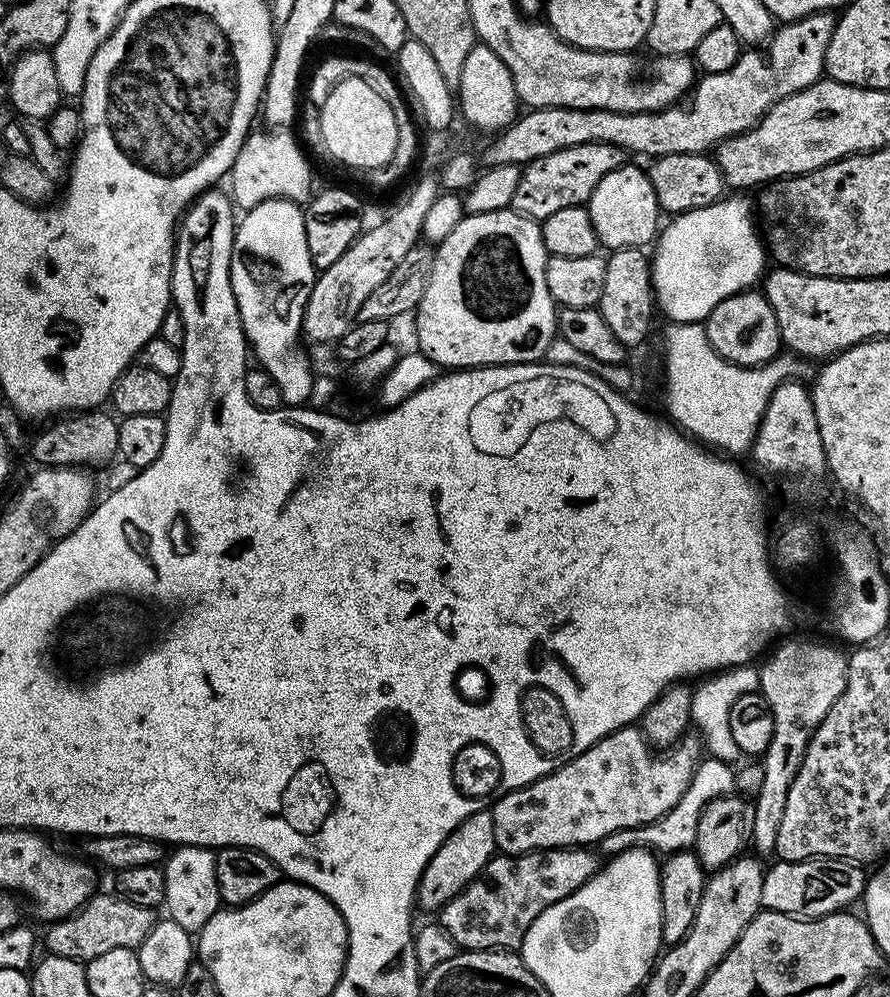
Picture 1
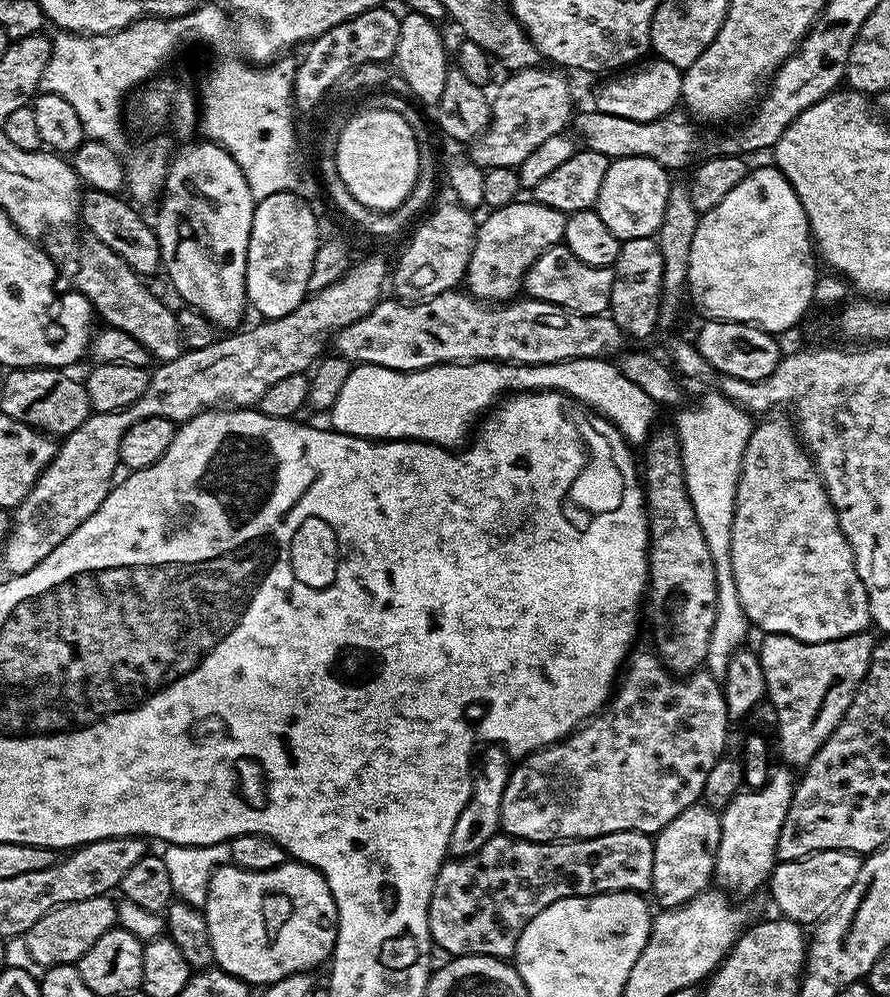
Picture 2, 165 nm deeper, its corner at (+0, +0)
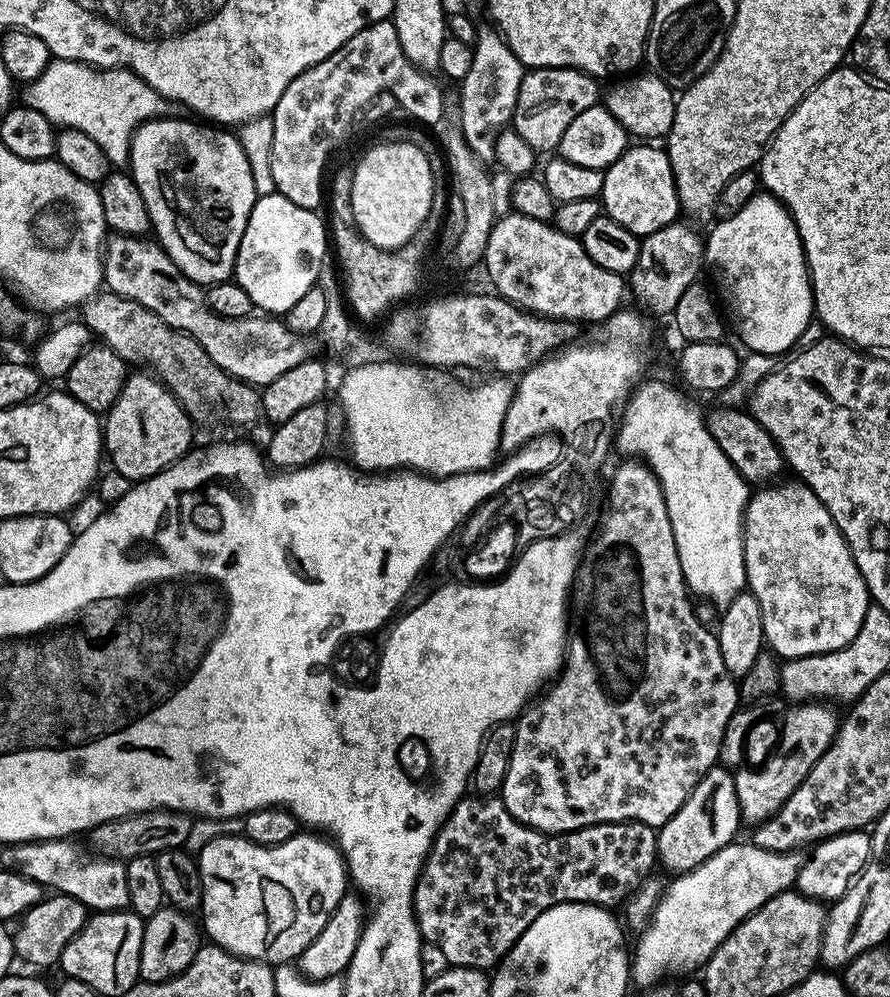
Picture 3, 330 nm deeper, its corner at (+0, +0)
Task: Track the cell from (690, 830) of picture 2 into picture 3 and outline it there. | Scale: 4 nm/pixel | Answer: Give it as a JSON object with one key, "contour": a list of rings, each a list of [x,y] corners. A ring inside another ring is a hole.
{"contour":[[[711,768],[694,786],[690,798],[682,802],[678,814],[674,814],[658,829],[656,834],[656,854],[661,865],[672,871],[672,874],[694,870],[706,858],[718,854],[727,844],[737,839],[736,831],[742,828],[736,777],[727,768]]]}

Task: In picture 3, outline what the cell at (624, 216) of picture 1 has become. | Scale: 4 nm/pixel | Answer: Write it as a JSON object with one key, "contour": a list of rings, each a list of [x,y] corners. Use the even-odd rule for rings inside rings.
{"contour":[[[648,142],[637,144],[640,144],[637,148],[625,148],[609,168],[603,169],[604,181],[598,199],[603,215],[614,218],[618,226],[626,226],[626,230],[643,238],[673,223],[681,210],[667,151],[663,147],[651,148],[653,145]]]}

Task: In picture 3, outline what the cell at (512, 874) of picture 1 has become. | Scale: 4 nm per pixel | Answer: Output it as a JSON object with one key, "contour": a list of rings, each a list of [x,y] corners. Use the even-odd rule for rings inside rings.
{"contour":[[[465,795],[464,799],[453,806],[452,813],[446,817],[443,826],[438,830],[432,843],[432,849],[428,851],[424,868],[420,871],[419,878],[416,879],[416,889],[412,895],[412,909],[416,911],[416,924],[420,927],[421,937],[427,943],[438,946],[438,950],[442,950],[442,954],[446,954],[446,962],[451,967],[495,969],[505,954],[518,942],[518,938],[522,938],[522,934],[526,934],[530,922],[534,922],[534,918],[538,918],[538,914],[559,904],[616,906],[627,900],[645,880],[653,875],[652,867],[657,867],[656,834],[657,829],[637,820],[623,820],[617,824],[595,824],[573,832],[539,832],[515,820],[510,814],[510,810],[506,810],[504,801],[500,799],[499,795]]]}

